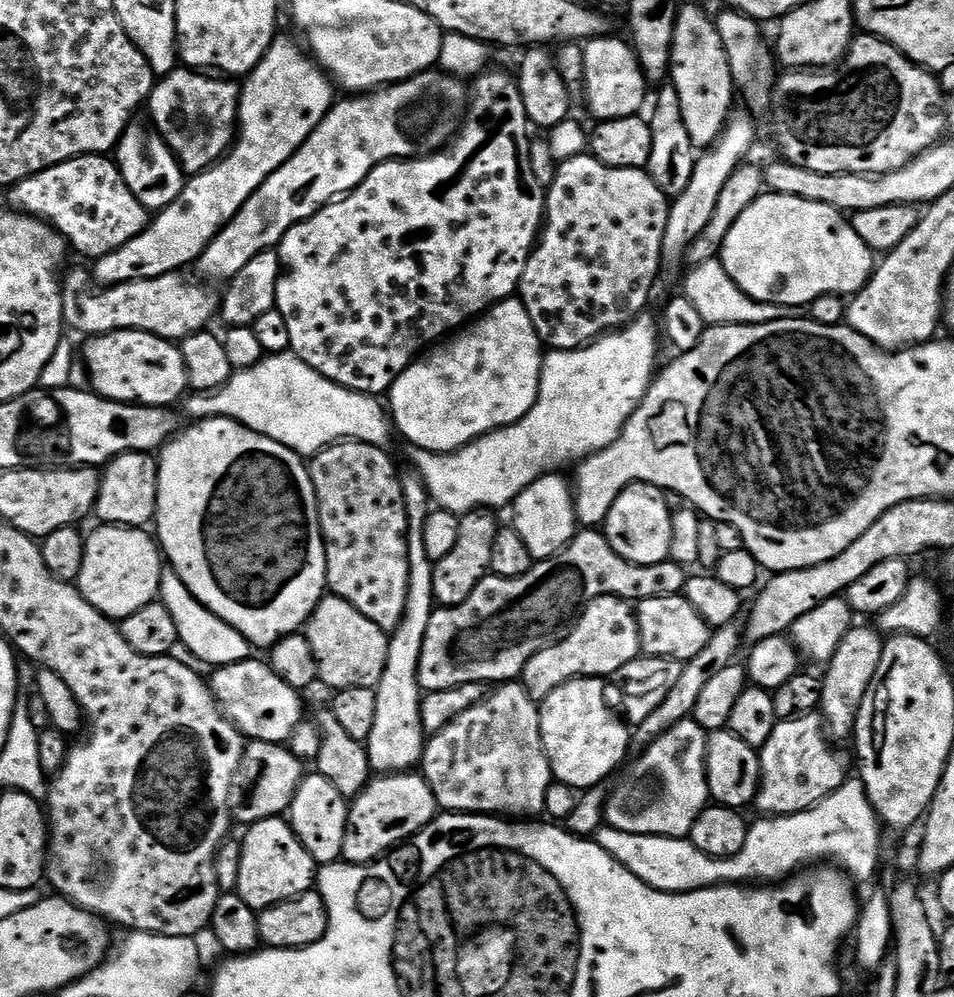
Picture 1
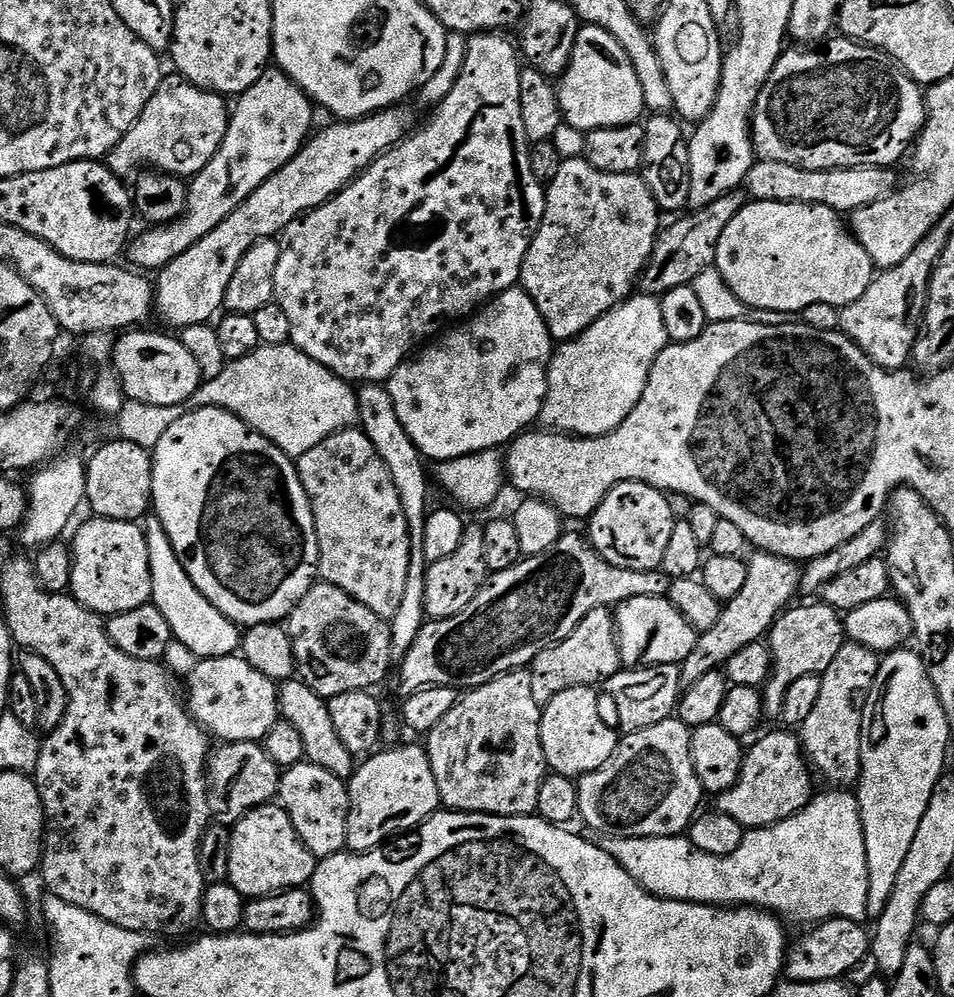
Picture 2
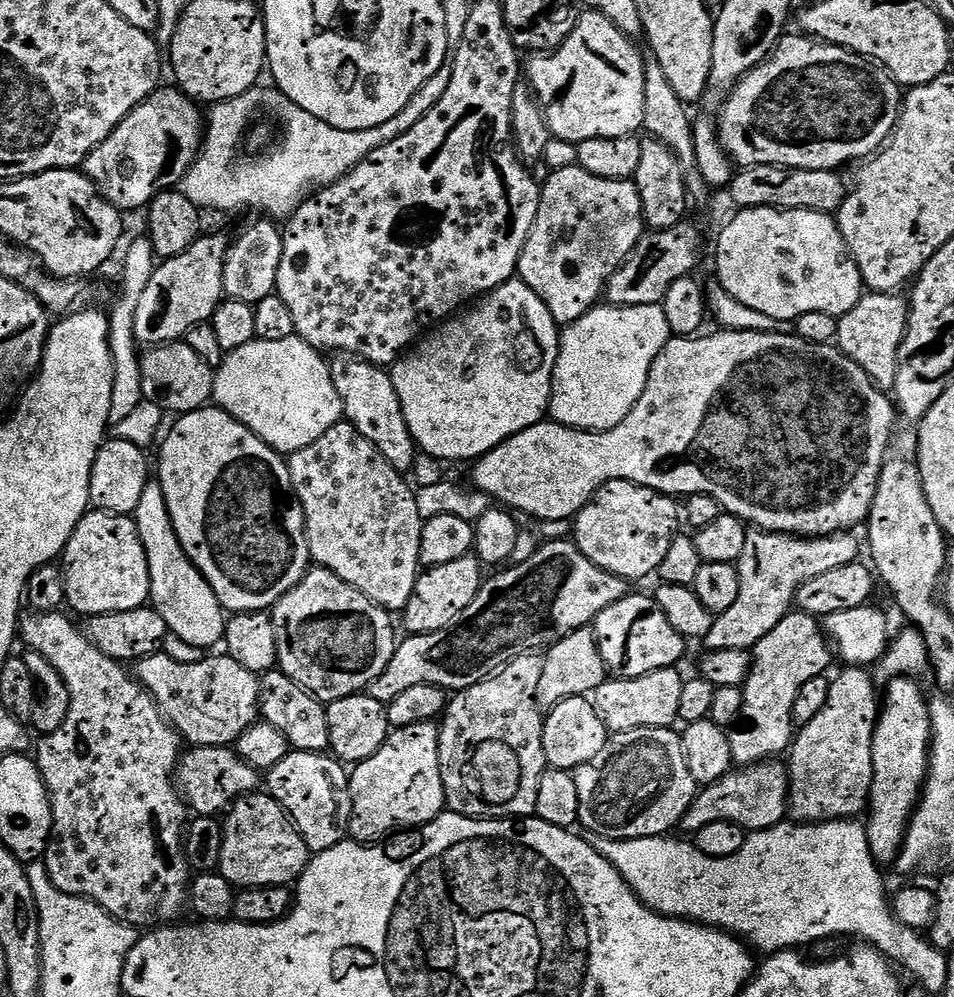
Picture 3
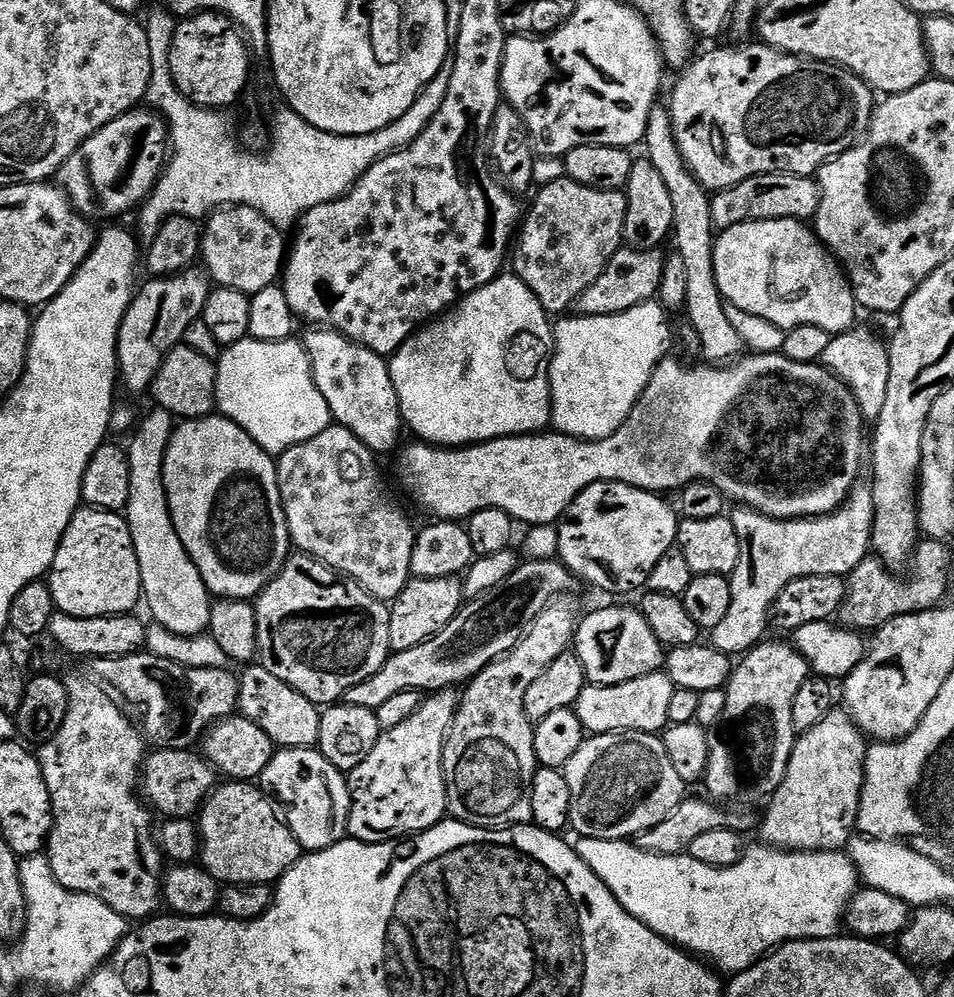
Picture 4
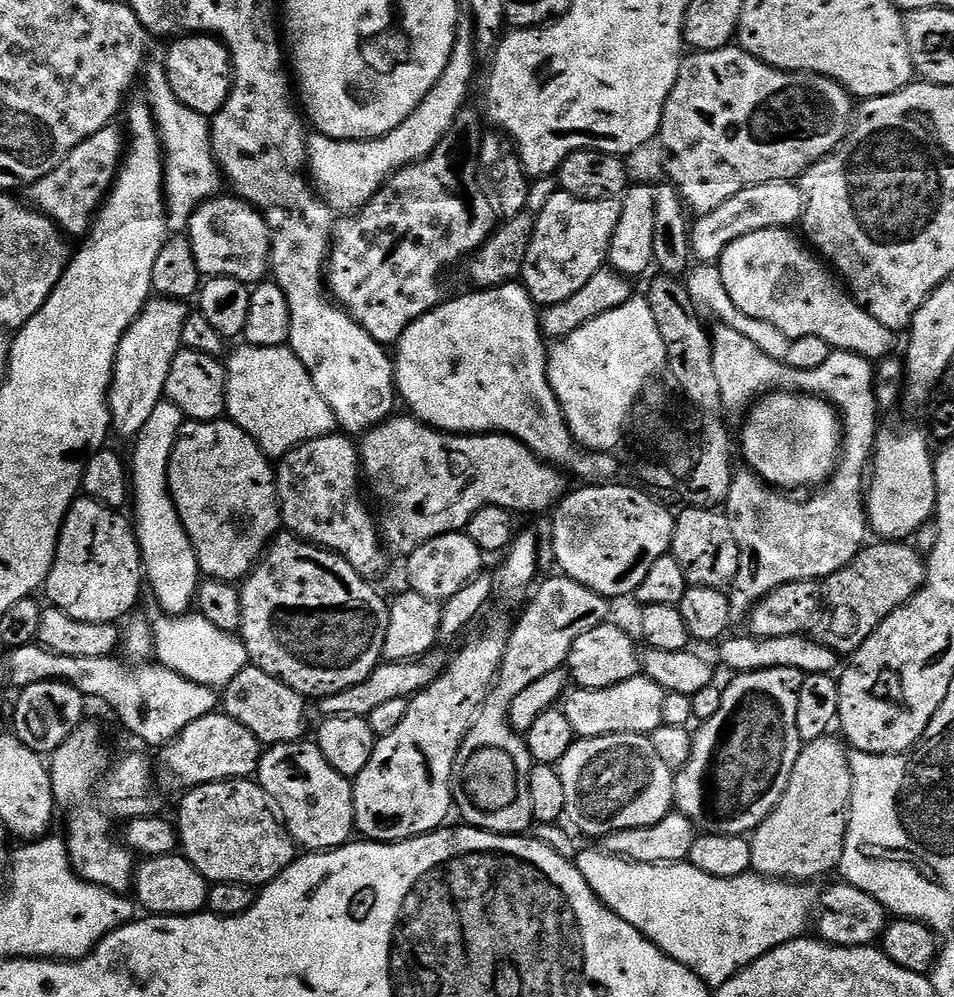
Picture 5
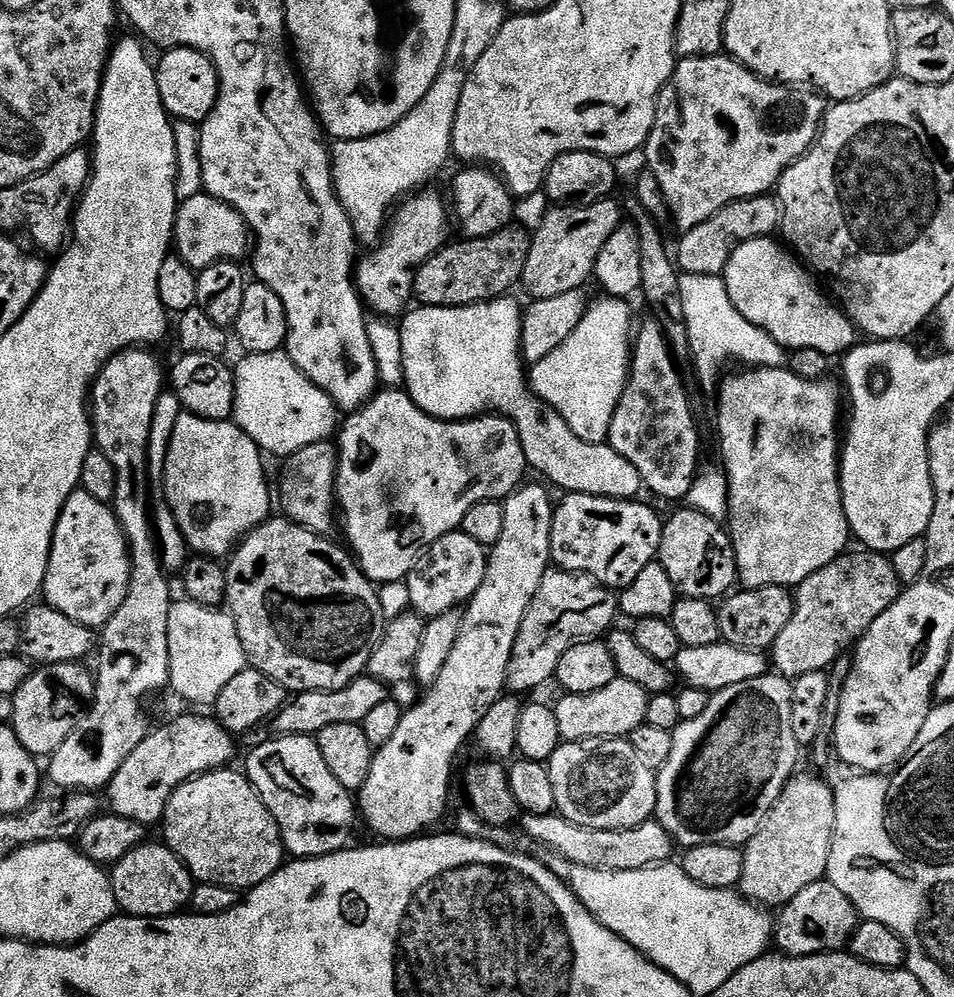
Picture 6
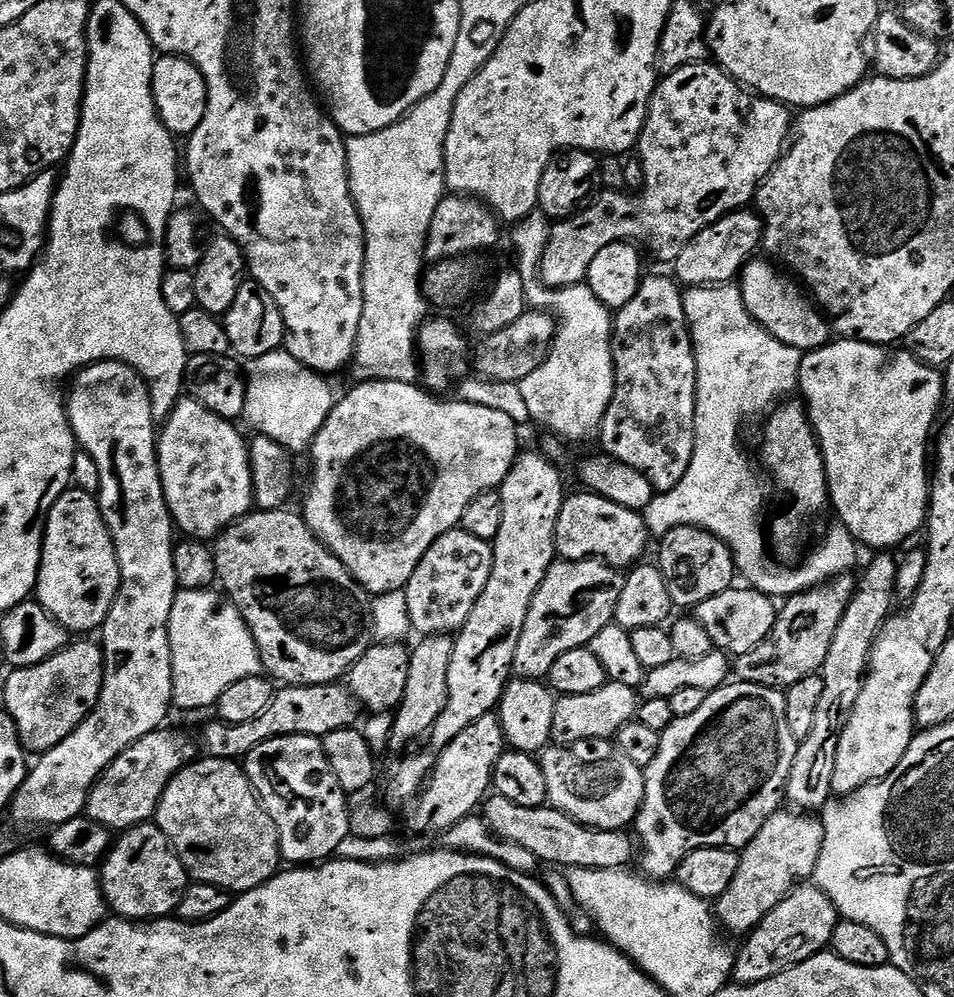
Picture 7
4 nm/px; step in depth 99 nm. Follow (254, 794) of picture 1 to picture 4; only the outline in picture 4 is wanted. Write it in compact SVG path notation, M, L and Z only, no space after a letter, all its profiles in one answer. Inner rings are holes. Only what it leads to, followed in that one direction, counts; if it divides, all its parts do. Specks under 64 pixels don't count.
M160 746L152 751L145 755L144 767L139 782L143 799L159 815L161 812L162 817L169 820L195 817L200 809L203 808L205 800L218 787L218 772L216 768L213 767L211 761L205 759L196 750Z

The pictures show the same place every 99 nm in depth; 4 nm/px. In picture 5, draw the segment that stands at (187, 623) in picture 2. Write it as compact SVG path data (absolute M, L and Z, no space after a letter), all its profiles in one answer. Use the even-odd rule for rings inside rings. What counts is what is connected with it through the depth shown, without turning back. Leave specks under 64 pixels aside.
M167 402L154 406L154 414L150 414L146 426L135 437L136 449L132 452L132 460L130 456L130 500L133 505L136 503L134 531L140 544L142 572L147 587L148 584L152 587L160 603L159 611L169 616L185 615L191 604L193 607L202 579L200 563L168 490L170 458L184 423L186 417L178 406Z

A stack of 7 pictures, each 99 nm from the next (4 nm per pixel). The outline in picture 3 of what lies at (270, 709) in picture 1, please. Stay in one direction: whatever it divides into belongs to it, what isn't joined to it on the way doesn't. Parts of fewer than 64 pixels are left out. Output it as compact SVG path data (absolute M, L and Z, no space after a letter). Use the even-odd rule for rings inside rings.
M163 654L135 661L134 676L141 688L152 695L160 715L189 745L235 745L243 732L260 716L260 682L257 673L246 670L232 656L205 655L193 664L183 664Z

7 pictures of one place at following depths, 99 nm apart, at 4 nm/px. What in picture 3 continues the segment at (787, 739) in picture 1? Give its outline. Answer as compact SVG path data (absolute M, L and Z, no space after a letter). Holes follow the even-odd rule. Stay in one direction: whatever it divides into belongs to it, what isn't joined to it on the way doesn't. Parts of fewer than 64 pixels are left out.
M765 762L741 767L697 791L690 810L686 810L682 828L688 834L695 834L702 826L710 826L710 822L734 822L751 834L783 824L790 812L789 787L788 769L783 763Z

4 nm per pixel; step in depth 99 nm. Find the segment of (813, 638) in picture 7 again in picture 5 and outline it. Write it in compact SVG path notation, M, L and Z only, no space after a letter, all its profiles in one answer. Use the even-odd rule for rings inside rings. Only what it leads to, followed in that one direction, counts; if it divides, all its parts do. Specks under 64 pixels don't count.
M875 542L860 549L859 554L822 584L822 607L814 621L814 636L837 654L851 654L870 638L870 634L894 610L901 608L924 585L923 555L919 556L908 542Z

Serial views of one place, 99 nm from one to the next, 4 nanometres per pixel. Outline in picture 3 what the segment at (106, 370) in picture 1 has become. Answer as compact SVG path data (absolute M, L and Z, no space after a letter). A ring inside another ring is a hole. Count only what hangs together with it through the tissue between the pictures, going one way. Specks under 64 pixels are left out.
M161 344L149 347L145 352L139 357L145 401L156 403L165 413L183 414L205 407L212 400L214 369L202 362L202 358L198 358L198 354L194 354L188 344Z

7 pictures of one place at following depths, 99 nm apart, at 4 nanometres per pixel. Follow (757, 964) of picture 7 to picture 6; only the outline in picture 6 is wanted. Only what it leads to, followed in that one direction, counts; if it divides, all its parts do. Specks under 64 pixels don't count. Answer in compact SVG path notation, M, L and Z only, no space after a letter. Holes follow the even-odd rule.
M826 878L806 886L802 894L798 894L779 909L780 917L774 920L774 944L785 956L814 956L818 952L838 952L847 949L856 927L860 925L861 915L854 902L838 890Z

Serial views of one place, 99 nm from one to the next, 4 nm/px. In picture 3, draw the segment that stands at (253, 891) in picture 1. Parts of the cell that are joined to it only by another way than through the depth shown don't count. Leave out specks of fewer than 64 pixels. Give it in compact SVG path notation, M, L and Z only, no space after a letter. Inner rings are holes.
M257 790L232 801L222 825L218 871L237 889L292 886L306 870L310 859L306 842L282 805L267 791Z

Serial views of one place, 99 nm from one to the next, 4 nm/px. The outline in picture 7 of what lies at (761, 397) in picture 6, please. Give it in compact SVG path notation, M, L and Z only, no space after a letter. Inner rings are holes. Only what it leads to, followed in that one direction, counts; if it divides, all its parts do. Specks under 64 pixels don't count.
M788 398L777 403L767 416L764 437L760 440L761 461L759 460L759 463L770 480L772 475L771 483L773 485L776 483L792 499L792 505L781 516L770 520L770 552L781 565L792 566L805 555L809 547L808 523L815 516L829 511L830 497L826 466L816 431L808 420L807 407L799 399Z

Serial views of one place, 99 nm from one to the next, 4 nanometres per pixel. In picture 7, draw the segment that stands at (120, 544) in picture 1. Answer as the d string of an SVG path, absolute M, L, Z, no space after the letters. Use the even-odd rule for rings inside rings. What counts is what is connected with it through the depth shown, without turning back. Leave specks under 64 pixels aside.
M70 486L54 502L44 519L44 545L40 551L40 569L34 589L35 599L69 633L92 632L103 625L120 589L120 571L110 530L100 513L100 501L81 488Z

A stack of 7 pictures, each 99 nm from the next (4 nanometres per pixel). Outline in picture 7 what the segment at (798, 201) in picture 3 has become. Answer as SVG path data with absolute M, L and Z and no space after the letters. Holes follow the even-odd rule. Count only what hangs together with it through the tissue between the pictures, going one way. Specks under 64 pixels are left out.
M751 207L739 208L736 212L718 218L706 230L702 230L678 254L674 261L674 276L688 288L708 288L712 284L730 284L739 277L744 265L757 255L764 236L764 221L759 211Z

